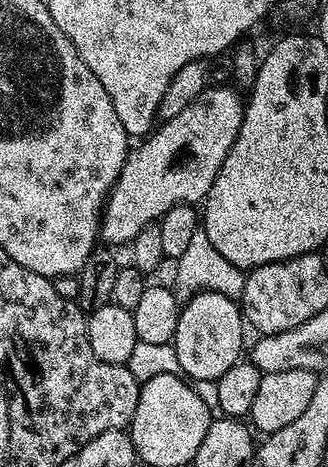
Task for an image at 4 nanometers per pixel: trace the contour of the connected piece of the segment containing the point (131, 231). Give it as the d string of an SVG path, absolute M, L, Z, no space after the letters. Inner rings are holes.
M208 85L208 87L199 94L192 103L185 109L181 109L181 113L177 113L177 117L172 119L162 120L152 130L151 134L142 140L143 143L139 148L128 150L127 160L121 169L121 173L117 177L117 181L111 186L111 193L107 197L107 202L103 208L101 216L101 239L104 244L115 245L111 243L123 243L123 245L130 244L132 239L136 239L141 232L147 227L152 226L156 221L159 221L167 210L173 209L174 206L179 204L198 204L200 201L206 199L209 189L213 185L213 181L217 177L217 173L221 169L221 165L225 161L225 157L229 153L229 149L233 145L233 141L237 137L237 133L241 129L241 121L243 120L243 108L245 106L245 99L242 94L234 86L231 85Z

